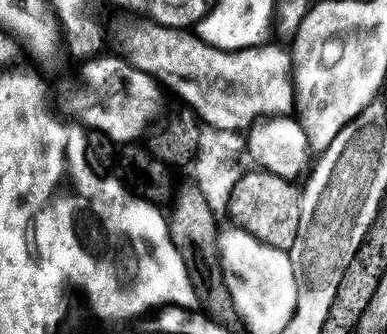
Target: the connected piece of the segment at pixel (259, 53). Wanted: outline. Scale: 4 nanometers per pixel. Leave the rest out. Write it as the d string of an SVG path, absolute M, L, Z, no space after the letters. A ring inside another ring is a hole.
M164 28L164 40L148 40L148 69L144 73L158 78L169 93L177 92L204 119L205 125L220 131L243 133L255 116L283 117L293 111L294 86L290 77L290 58L285 49L283 52L280 48L253 46L233 52L212 50L208 53L195 35L188 35L192 34ZM180 48L184 51L185 68L181 72L164 72L164 64L170 63Z

